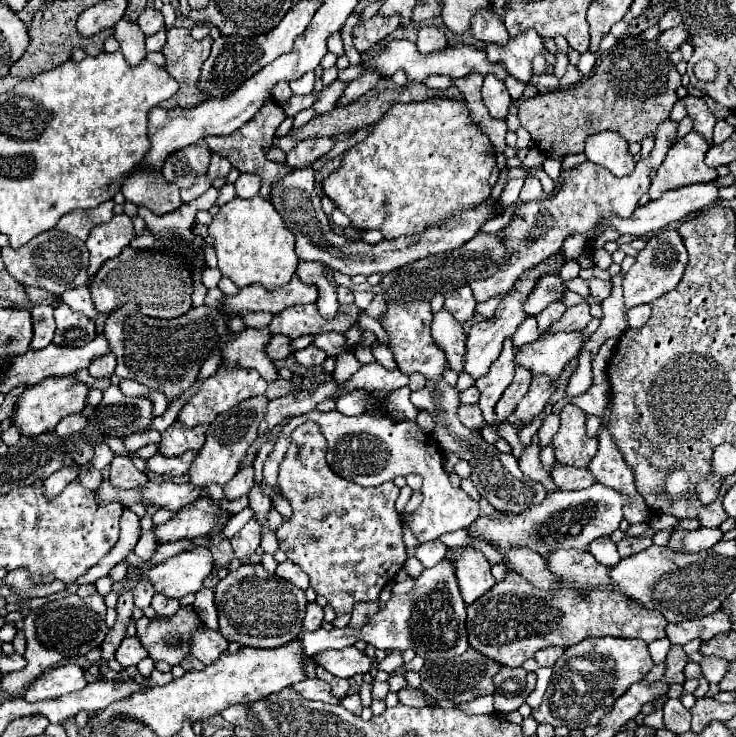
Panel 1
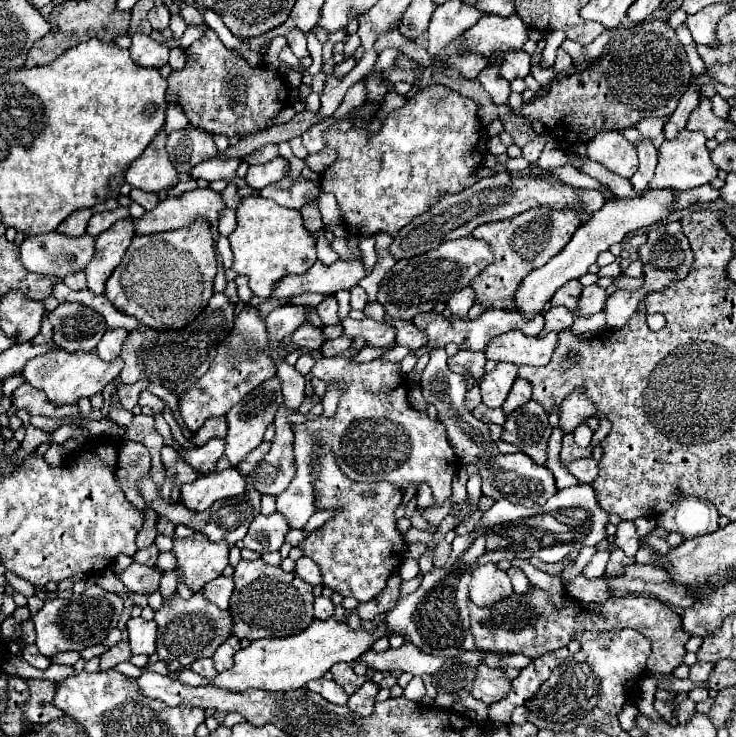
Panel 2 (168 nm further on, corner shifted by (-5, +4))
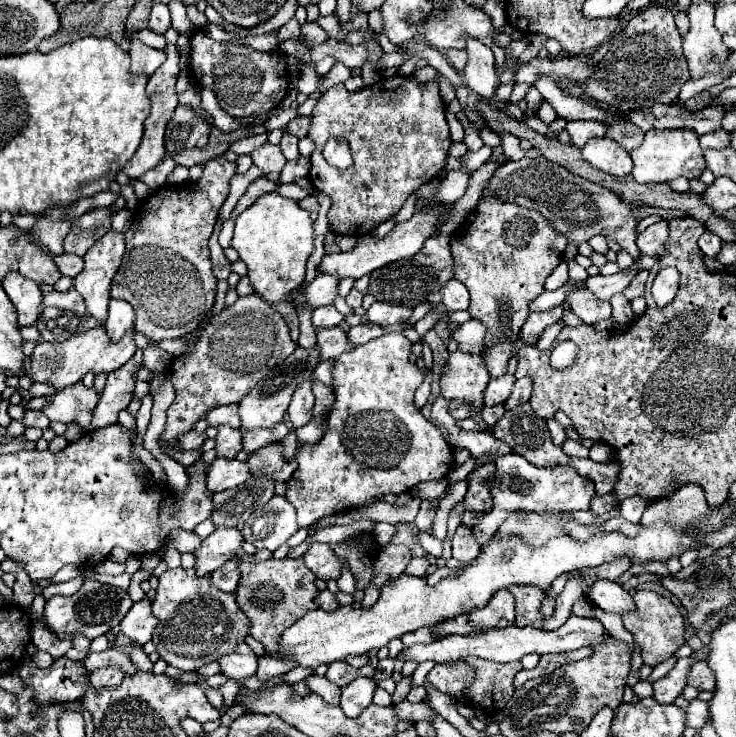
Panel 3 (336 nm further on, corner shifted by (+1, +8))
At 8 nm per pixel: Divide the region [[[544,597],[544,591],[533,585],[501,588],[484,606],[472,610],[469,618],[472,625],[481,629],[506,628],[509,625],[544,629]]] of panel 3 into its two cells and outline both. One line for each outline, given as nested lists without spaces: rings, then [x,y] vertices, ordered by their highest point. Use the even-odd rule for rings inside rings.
[[[512,585],[508,588],[514,597],[514,625],[544,629],[546,617],[542,614],[544,591],[533,585]]]
[[[509,589],[493,593],[489,602],[469,613],[472,625],[481,629],[506,628],[515,622],[514,597]]]

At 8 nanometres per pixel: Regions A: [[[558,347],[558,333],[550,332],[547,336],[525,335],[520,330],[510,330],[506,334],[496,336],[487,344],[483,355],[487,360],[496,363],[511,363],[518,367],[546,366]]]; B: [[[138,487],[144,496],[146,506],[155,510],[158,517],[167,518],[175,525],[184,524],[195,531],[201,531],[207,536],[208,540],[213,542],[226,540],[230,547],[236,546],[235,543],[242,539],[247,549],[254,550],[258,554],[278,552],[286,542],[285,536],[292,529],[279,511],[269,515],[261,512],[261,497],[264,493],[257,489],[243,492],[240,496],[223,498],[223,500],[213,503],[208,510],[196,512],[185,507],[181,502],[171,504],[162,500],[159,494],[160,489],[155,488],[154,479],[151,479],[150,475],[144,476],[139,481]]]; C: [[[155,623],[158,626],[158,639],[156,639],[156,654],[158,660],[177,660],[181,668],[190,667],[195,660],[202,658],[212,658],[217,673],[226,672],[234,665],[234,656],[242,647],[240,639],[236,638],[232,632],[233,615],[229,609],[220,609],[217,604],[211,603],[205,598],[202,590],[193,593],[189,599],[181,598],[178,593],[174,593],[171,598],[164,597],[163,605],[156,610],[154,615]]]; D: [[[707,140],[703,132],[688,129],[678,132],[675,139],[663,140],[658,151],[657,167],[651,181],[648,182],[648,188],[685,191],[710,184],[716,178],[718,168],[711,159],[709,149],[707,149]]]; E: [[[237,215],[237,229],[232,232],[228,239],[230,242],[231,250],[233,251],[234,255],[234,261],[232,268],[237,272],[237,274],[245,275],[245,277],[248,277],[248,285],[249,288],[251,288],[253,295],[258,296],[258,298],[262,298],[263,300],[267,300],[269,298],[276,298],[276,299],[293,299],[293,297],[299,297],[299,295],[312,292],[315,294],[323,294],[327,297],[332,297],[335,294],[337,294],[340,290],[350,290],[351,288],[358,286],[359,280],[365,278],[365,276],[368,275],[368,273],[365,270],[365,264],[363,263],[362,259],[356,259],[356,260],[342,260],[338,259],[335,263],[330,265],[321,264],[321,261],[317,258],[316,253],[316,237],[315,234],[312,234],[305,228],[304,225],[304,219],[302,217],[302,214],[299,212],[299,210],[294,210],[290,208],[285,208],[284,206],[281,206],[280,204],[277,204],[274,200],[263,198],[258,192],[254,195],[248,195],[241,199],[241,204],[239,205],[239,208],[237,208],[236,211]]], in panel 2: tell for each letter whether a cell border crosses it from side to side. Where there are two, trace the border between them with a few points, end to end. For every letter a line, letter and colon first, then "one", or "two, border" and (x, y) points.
A: one
B: two, border (261, 513), (250, 522), (242, 539)
C: two, border (232, 635), (218, 646), (212, 657)
D: one
E: two, border (317, 260), (300, 274), (285, 275), (274, 286), (271, 293), (272, 296)

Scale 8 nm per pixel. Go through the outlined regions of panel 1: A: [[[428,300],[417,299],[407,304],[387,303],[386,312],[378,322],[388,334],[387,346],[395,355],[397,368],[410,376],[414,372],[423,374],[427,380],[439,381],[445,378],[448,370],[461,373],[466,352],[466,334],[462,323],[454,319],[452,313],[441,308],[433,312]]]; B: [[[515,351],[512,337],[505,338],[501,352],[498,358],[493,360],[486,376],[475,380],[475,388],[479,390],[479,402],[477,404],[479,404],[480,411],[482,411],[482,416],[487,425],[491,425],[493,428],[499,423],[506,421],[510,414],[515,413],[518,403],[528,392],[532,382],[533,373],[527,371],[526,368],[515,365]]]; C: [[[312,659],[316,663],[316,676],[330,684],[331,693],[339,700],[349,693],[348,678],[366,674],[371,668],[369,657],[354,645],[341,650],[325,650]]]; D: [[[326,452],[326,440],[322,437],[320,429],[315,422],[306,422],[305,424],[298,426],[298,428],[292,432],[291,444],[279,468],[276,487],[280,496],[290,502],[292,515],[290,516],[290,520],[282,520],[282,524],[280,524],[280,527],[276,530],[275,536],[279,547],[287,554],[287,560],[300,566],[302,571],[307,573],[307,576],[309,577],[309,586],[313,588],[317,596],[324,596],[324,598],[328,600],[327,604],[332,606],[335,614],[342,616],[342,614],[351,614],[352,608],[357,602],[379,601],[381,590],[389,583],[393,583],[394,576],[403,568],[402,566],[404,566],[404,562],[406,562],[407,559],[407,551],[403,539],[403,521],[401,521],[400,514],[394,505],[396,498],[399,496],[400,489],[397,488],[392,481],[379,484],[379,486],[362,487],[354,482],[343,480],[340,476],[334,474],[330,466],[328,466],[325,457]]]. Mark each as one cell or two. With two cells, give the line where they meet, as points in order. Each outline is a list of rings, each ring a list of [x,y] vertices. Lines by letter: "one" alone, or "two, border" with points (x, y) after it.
A: two, border (433, 312), (429, 326), (430, 337), (444, 354), (448, 369)
B: two, border (516, 366), (510, 383), (493, 407), (493, 412), (501, 421)
C: two, border (316, 665), (321, 665), (333, 675), (347, 679)
D: one

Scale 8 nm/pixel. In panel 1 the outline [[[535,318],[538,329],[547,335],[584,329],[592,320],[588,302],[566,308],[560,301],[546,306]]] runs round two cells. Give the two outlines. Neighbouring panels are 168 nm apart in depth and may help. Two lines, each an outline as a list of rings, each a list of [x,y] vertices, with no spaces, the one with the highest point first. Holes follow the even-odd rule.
[[[560,301],[546,306],[546,308],[544,308],[544,310],[538,313],[535,317],[538,329],[541,330],[542,333],[546,333],[553,322],[557,322],[557,320],[564,315],[564,311],[566,311],[566,309],[566,306]]]
[[[583,302],[577,306],[571,306],[564,311],[564,315],[553,322],[550,329],[546,332],[547,335],[556,334],[561,331],[573,332],[579,329],[584,329],[588,326],[592,316],[590,315],[588,302]]]

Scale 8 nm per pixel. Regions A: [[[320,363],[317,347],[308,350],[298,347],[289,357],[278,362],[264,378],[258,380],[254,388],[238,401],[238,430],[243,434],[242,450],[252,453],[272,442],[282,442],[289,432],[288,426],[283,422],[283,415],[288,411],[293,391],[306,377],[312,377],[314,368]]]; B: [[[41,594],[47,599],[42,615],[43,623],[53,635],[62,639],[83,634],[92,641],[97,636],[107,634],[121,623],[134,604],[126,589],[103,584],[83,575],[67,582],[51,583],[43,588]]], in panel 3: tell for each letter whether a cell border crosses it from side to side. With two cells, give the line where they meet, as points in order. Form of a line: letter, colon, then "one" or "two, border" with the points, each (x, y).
A: two, border (282, 421), (270, 427), (249, 430), (243, 434)
B: two, border (84, 577), (77, 591), (71, 594), (55, 594), (47, 600)

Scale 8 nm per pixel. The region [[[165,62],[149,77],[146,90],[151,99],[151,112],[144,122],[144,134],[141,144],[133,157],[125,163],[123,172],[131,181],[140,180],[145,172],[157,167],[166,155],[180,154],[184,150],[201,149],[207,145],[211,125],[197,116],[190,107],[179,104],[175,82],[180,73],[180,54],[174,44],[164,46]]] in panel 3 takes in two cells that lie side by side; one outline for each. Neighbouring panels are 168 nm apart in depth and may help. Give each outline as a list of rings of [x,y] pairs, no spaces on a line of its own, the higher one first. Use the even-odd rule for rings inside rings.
[[[167,43],[164,46],[164,51],[166,55],[165,62],[149,77],[149,83],[146,86],[149,99],[151,99],[151,112],[144,122],[143,139],[141,139],[141,144],[139,144],[133,157],[131,157],[123,167],[123,172],[131,178],[131,181],[140,180],[145,172],[157,167],[157,165],[161,163],[161,160],[168,155],[165,148],[164,134],[166,132],[167,123],[173,116],[173,111],[175,111],[175,108],[179,105],[178,93],[175,91],[175,82],[178,79],[177,77],[181,69],[180,54],[176,46]]]
[[[177,105],[164,134],[166,152],[171,156],[184,150],[204,148],[210,129],[211,125],[197,116],[190,107]]]

